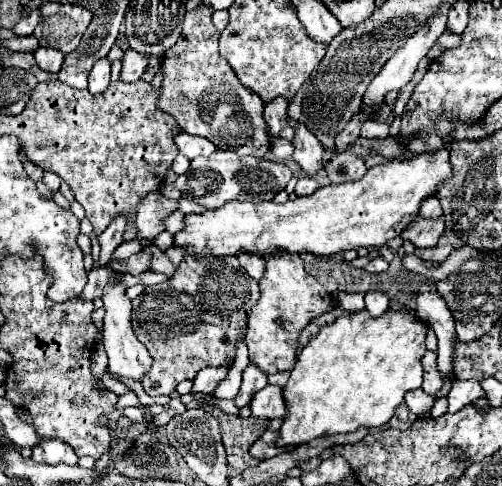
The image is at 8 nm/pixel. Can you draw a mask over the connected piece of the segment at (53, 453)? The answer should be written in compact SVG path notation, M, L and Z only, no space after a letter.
M41 439L33 449L33 459L37 463L67 463L77 465L77 455L69 445L59 439Z

